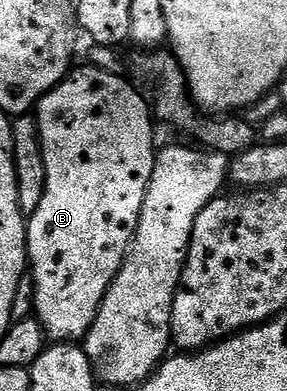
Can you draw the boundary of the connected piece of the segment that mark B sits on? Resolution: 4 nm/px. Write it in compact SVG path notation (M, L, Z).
M83 66L78 70L78 68L72 69L68 73L67 77L63 79L62 82L56 84L56 86L51 89L47 95L39 101L37 107L37 121L39 123L39 139L41 140L41 148L43 149L43 155L45 156L45 197L41 200L41 205L37 207L37 212L33 212L27 218L27 261L29 263L29 277L31 283L35 286L35 309L33 311L34 317L38 318L39 325L43 327L43 333L52 343L55 344L75 344L80 340L86 339L87 333L91 330L91 325L97 320L97 312L99 311L99 306L105 300L105 296L109 292L109 288L113 284L113 280L117 276L117 272L123 267L123 262L127 258L127 251L131 248L131 242L135 239L135 233L137 232L137 224L141 220L141 208L145 204L145 192L149 188L149 180L153 176L153 168L155 167L155 156L157 153L157 145L155 146L155 130L151 127L151 122L153 123L153 110L147 102L130 86L129 83L124 79L124 75L120 74L110 74L107 69L100 68L98 66Z

